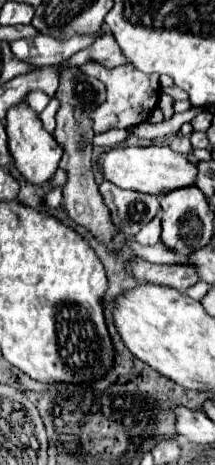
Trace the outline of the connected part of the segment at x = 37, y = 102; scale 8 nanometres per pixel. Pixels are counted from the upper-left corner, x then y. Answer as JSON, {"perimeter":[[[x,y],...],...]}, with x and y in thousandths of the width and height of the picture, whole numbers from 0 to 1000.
{"perimeter":[[[140,198],[130,206],[121,206],[121,219],[130,219],[130,228],[158,237],[158,241],[195,241],[205,232],[214,232],[214,224],[233,219],[233,206],[223,202],[195,202],[195,198]]]}

